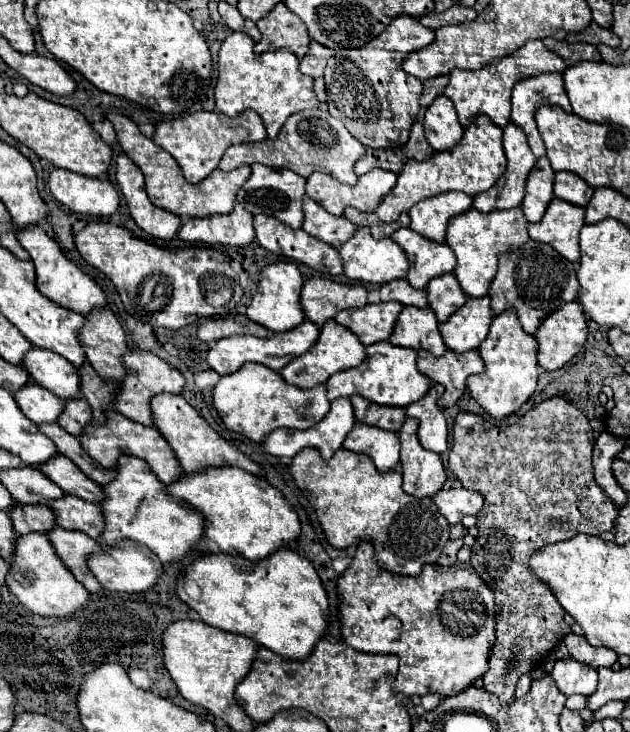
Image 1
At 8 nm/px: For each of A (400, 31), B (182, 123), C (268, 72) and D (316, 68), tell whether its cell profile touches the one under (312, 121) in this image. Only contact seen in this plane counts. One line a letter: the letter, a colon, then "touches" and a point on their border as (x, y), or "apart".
A: touches (347, 129)
B: touches (236, 144)
C: touches (288, 118)
D: apart

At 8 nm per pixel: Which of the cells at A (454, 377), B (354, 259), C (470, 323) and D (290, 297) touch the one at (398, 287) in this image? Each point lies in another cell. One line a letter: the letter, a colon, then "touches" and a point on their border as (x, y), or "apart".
A: apart
B: touches (393, 279)
C: apart
D: apart

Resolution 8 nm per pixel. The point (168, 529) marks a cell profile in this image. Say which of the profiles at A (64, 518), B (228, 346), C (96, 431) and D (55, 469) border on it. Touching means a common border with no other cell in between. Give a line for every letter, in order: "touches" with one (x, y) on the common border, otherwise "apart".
A: touches (104, 521)
B: apart
C: touches (145, 462)
D: touches (104, 493)

